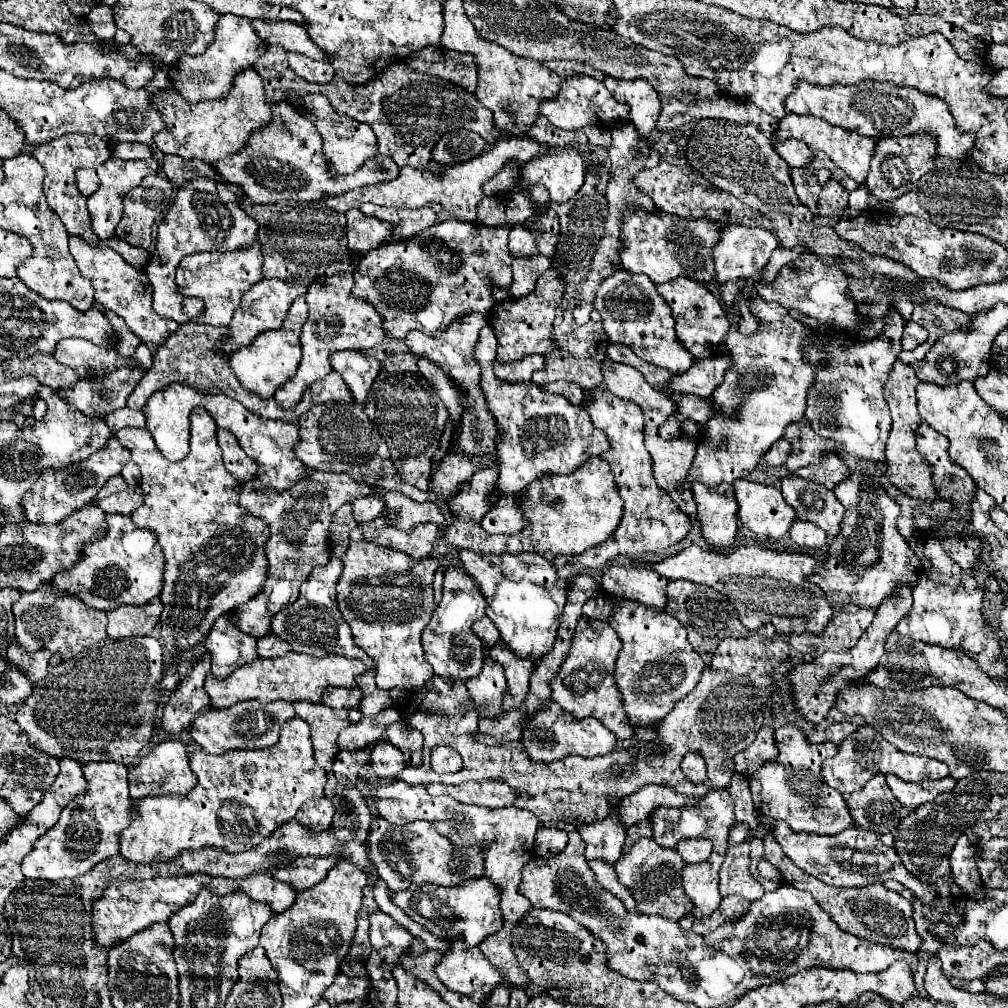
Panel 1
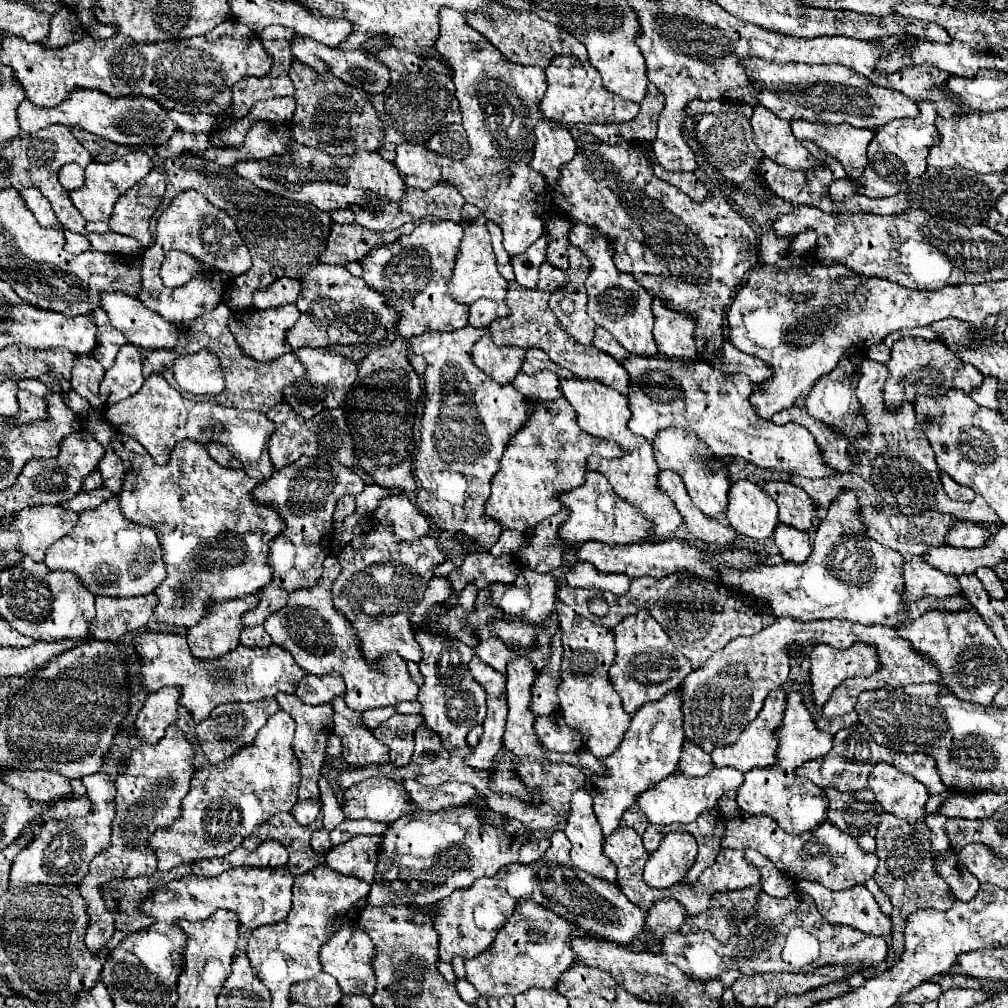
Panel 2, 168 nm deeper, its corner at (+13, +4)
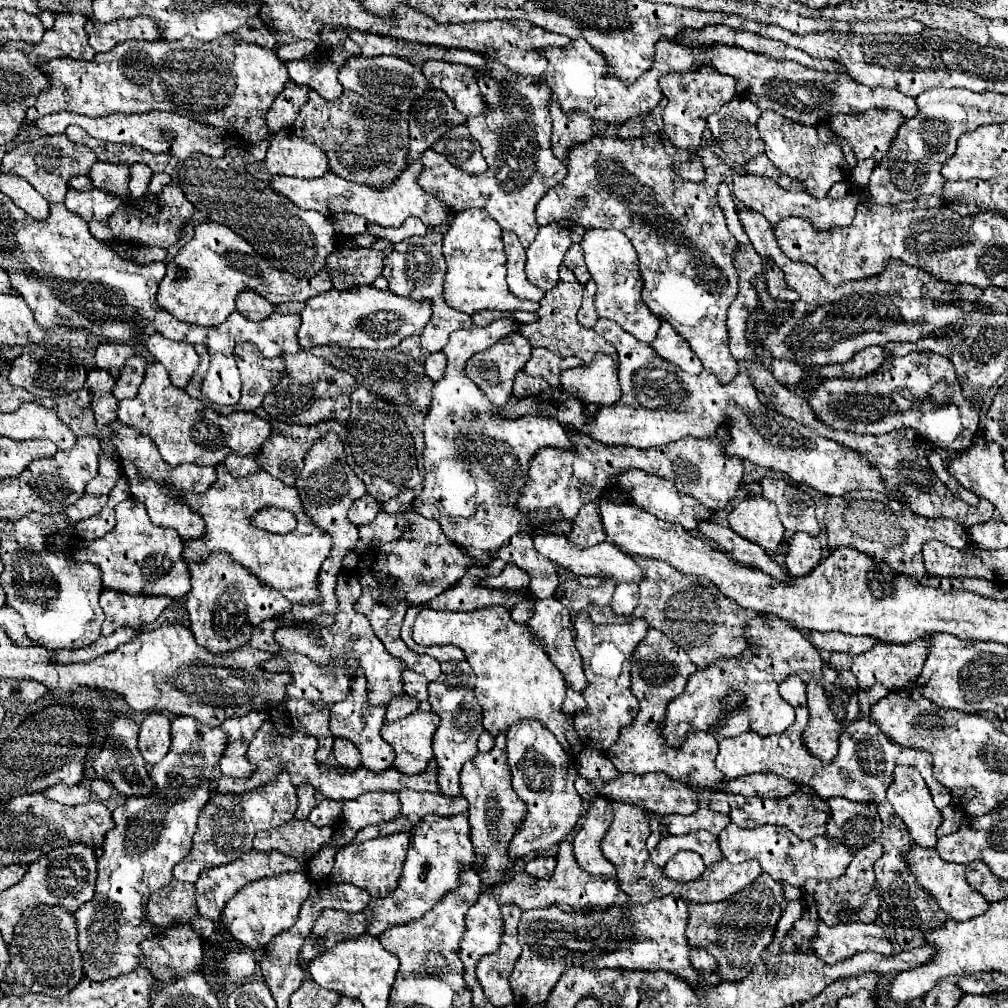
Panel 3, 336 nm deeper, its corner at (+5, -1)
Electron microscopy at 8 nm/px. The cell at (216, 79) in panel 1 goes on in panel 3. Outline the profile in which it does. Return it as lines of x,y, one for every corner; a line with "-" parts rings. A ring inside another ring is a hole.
231,34
211,42
197,42
191,36
177,42
127,40
111,52
95,54
93,60
51,60
45,64
45,74
51,82
49,92
43,92
37,104
27,110
27,124
61,110
93,118
113,112
141,114
169,110
233,132
233,136
247,142
261,142
271,136
265,114
289,80
287,66
275,52
259,44
233,40

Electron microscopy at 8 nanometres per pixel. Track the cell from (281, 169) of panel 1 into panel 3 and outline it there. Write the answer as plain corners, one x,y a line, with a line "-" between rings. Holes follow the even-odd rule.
415,160
409,164
409,168
405,168
405,172
401,172
401,176
397,180
393,180
393,184
385,184
385,188
369,188
369,184
353,184
351,180
341,180
339,176
333,176
333,172
327,172
325,176
313,178
313,180
275,176
271,180
271,188
277,190
279,194
287,196
299,208
315,210
325,216
335,216
339,212
355,214
355,216
371,220
373,224
383,226
383,228
395,228
395,226
403,224
403,220
409,216
421,218
427,226
447,224
451,208
419,188
419,184
417,184
419,174
421,174
421,162

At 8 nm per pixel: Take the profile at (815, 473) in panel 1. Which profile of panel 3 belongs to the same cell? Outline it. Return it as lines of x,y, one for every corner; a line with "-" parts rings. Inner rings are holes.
869,490
847,492
845,496
825,496
823,526
827,530
827,546
831,550
837,546
855,546
873,558
887,562
895,572
905,572
919,582
927,576
921,558
921,548
927,540
939,540
957,550
969,544
965,528
955,520
917,516
905,504

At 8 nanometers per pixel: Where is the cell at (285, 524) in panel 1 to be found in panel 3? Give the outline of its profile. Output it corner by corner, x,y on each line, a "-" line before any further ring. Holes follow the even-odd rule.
329,432
321,440
317,440
313,444
313,448
307,452
305,468
299,472
295,488
301,496
301,504
303,504
305,512
309,512
309,516
313,518
317,528
321,528
323,532
329,532
329,536
333,538
333,548
331,548
331,554
327,556
325,564
321,566
321,576
319,576
319,582
317,582
317,588
321,592
321,604
311,604
311,606
293,604
293,608
289,612
285,612
285,616
275,618
277,622
283,622
283,624
311,620
311,618
317,618
321,614
335,614
335,610
337,610
335,580
337,580
337,574
341,570
341,558
345,556
347,550
355,548
355,542
359,538
357,536
357,526
347,520
347,510
353,504
353,500
367,494
367,488
365,488
363,480
345,462
343,444
341,444
339,436
333,434
333,432

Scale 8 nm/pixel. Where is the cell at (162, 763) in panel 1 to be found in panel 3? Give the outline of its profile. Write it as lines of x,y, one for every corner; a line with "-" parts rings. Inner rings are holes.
189,716
175,718
169,752
149,770
155,782
153,794
129,796
125,804
115,808
115,828
105,834
103,854
97,860
95,896
75,912
87,978
101,982
135,970
141,962
139,942
163,932
145,922
145,904
151,892
171,882
173,866
189,854
197,816
211,794
211,770
225,746
227,736
221,728
209,728

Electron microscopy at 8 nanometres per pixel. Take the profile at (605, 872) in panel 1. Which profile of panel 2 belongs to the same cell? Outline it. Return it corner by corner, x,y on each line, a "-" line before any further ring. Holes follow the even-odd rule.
585,789
573,793
565,835
571,841
571,861
577,869
615,883
617,871
603,855
601,825
593,813
593,797

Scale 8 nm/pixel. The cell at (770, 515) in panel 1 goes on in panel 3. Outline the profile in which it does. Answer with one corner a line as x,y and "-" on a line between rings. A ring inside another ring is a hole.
749,506
749,514
729,514
729,526
767,552
777,550
783,542
783,526
775,506

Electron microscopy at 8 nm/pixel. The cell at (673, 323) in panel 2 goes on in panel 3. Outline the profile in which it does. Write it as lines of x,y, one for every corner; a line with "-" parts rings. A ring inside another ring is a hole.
661,320
661,328
651,346
661,358
677,364
689,374
699,374
703,370
701,360
697,360
697,354
685,344
685,338
677,336
677,330
671,324
665,324
665,320

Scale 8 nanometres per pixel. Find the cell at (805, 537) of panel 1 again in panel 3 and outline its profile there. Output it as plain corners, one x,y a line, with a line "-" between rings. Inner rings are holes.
797,534
793,536
793,540
787,540
785,564
791,576
809,574
817,566
819,560
821,560
821,546
817,538

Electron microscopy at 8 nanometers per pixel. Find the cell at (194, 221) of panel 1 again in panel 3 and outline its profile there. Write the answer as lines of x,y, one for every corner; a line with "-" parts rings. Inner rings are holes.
205,220
195,226
191,240
177,250
175,260
167,262
167,274
159,284
157,304
181,322
219,326
233,312
235,296
245,288
255,290
277,306
283,302
307,302
311,296
333,288
333,284
325,268
317,276
303,280
291,276
289,272
275,270
229,226
-
177,268
187,270
187,278
183,282
177,282

